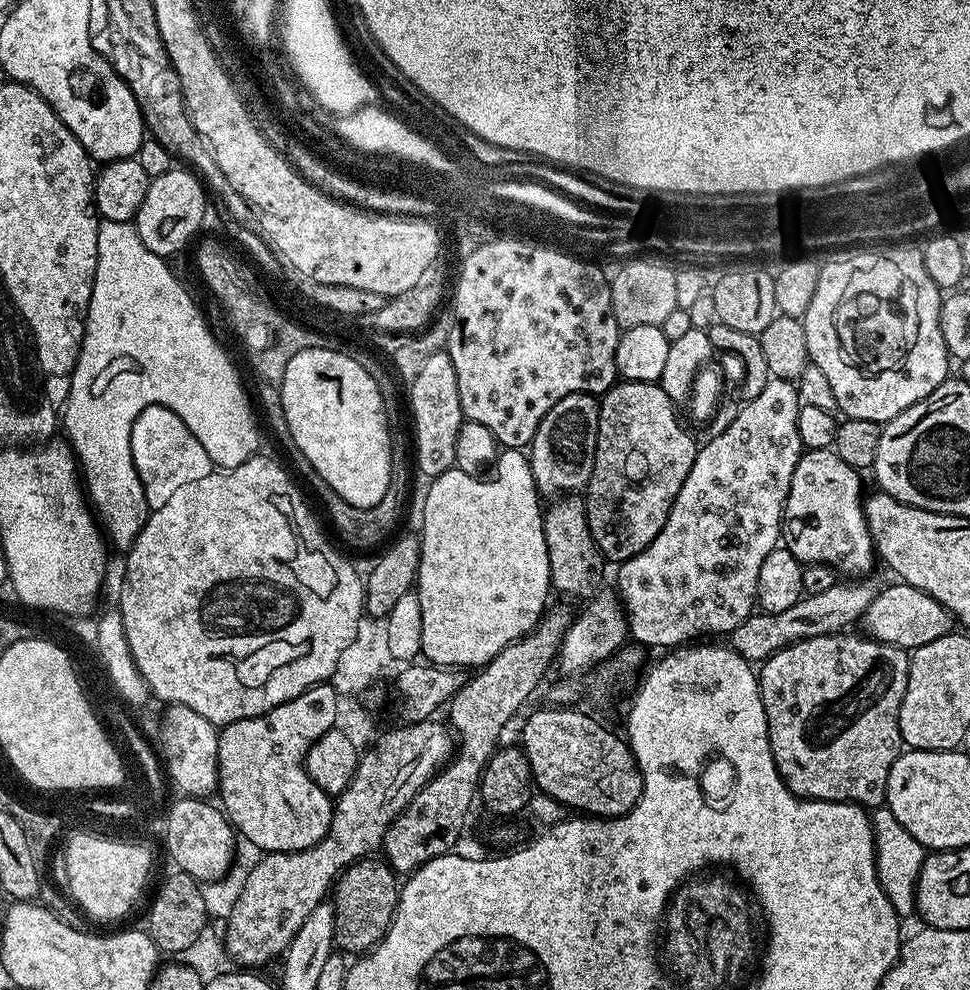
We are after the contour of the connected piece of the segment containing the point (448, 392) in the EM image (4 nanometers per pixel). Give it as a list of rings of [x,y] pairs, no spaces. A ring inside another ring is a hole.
[[[447,350],[430,354],[426,358],[418,378],[410,381],[412,388],[412,420],[416,423],[416,464],[425,478],[440,476],[454,465],[454,442],[458,440],[458,430],[464,425],[464,411],[458,402],[458,378],[454,374],[454,362],[450,362]]]

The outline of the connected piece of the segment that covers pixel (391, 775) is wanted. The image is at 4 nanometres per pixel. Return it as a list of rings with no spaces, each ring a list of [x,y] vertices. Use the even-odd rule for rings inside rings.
[[[435,719],[419,720],[417,724],[401,723],[400,728],[392,728],[389,732],[381,731],[371,747],[362,752],[360,762],[356,765],[354,778],[348,784],[346,791],[341,792],[332,809],[332,827],[314,846],[297,852],[270,852],[261,855],[260,861],[248,872],[248,877],[239,885],[240,896],[226,925],[228,933],[223,933],[224,947],[237,965],[248,970],[259,969],[259,964],[281,955],[284,949],[298,934],[302,922],[310,918],[310,914],[329,895],[338,873],[355,864],[357,860],[365,859],[369,854],[381,847],[384,835],[390,825],[400,817],[405,806],[430,782],[432,777],[452,759],[454,751],[454,736],[443,723],[435,724]]]

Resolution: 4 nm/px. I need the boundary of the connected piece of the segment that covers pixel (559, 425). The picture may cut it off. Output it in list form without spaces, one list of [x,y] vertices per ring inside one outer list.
[[[579,392],[562,398],[562,402],[558,402],[550,414],[540,419],[530,445],[530,459],[536,491],[541,497],[555,498],[587,489],[588,479],[594,470],[599,413],[597,397]]]

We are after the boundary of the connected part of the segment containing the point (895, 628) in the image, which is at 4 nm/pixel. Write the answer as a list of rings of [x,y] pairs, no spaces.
[[[903,582],[895,583],[889,588],[881,587],[874,602],[866,606],[862,617],[863,635],[895,648],[911,650],[926,646],[926,642],[934,642],[934,638],[942,638],[953,631],[954,617],[946,610],[946,606],[942,606],[942,602],[930,598],[930,594],[914,586]]]

